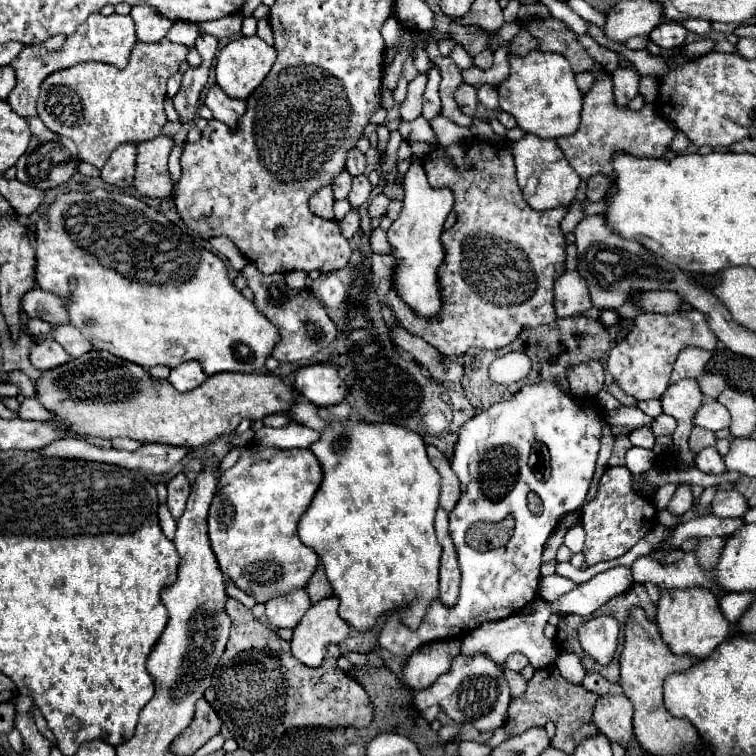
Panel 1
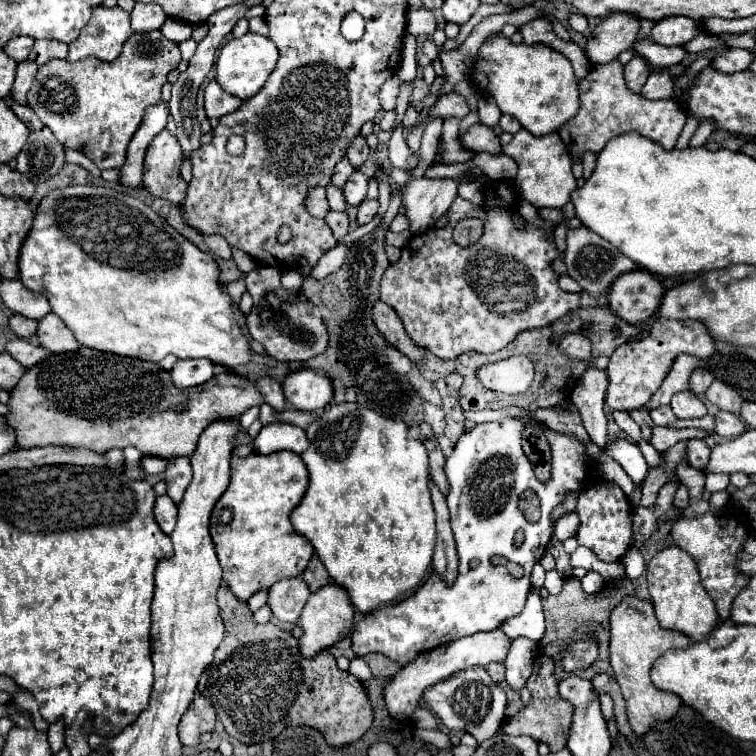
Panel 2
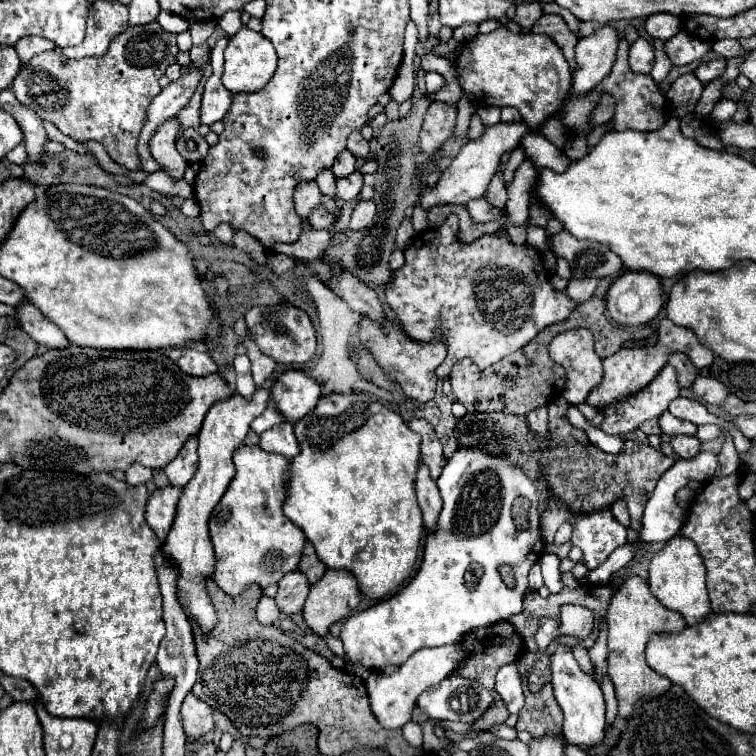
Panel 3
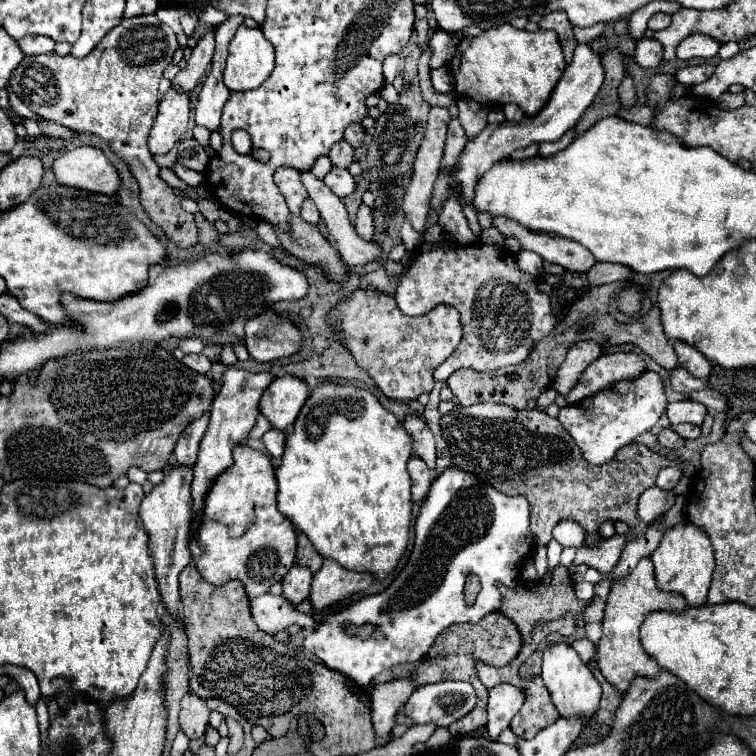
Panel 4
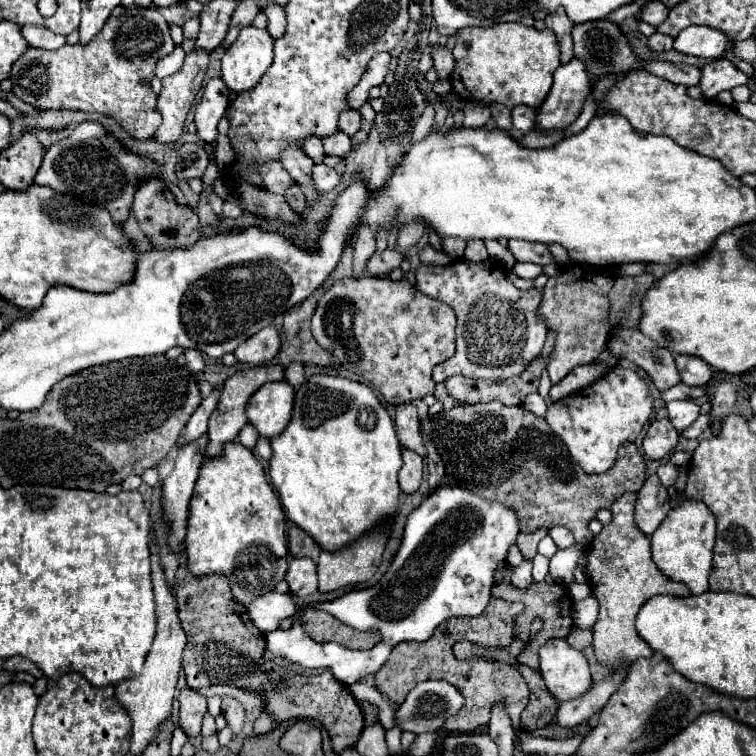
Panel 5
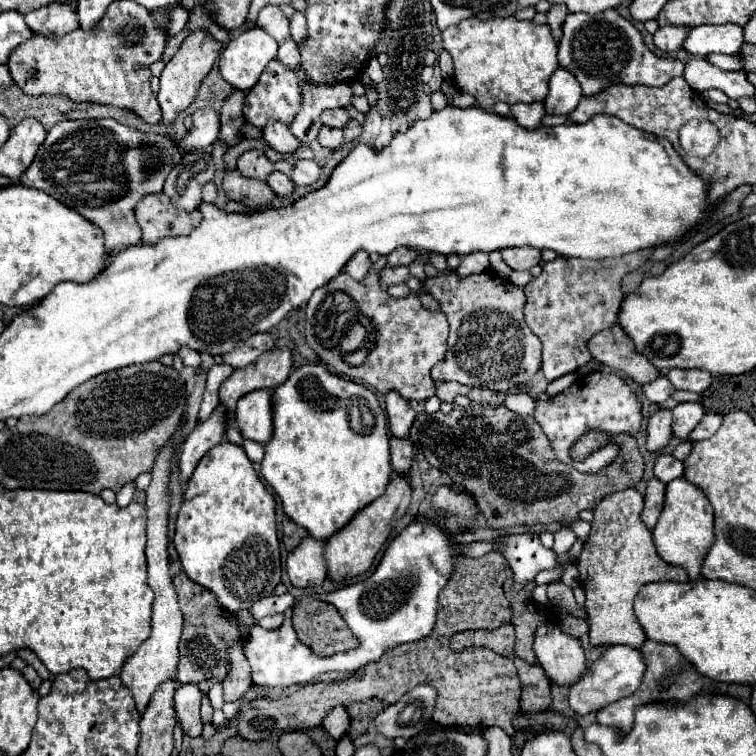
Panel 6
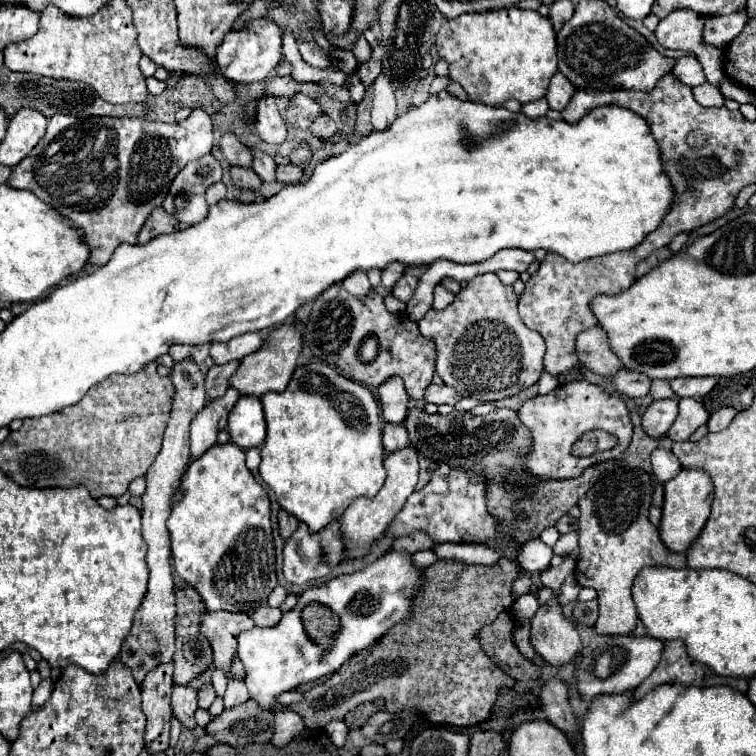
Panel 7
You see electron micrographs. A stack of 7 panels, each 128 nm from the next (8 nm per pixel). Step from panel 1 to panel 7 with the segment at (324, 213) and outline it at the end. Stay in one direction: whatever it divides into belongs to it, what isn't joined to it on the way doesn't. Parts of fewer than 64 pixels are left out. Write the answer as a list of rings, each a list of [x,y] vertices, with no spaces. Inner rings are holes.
[[[232,132],[222,134],[222,138],[220,138],[220,152],[222,152],[224,160],[228,160],[232,166],[250,168],[252,154],[250,154],[250,150],[236,138],[236,134],[232,134]]]

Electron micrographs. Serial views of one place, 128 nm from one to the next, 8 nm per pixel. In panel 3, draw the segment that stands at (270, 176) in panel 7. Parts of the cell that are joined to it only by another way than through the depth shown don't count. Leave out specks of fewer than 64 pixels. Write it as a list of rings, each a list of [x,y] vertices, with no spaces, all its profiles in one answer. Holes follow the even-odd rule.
[[[314,208],[312,214],[308,216],[308,222],[316,228],[316,230],[324,230],[324,228],[330,228],[332,226],[332,214],[326,210],[326,208]]]

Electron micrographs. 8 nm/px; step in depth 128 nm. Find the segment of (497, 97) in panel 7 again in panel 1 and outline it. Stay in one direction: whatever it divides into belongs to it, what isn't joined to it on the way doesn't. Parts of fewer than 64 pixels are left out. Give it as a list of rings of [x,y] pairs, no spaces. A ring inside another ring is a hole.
[[[532,50],[528,56],[510,54],[508,64],[510,76],[498,84],[502,110],[512,114],[518,126],[528,134],[540,138],[558,138],[566,134],[570,136],[580,124],[582,92],[576,86],[568,60],[556,52]]]

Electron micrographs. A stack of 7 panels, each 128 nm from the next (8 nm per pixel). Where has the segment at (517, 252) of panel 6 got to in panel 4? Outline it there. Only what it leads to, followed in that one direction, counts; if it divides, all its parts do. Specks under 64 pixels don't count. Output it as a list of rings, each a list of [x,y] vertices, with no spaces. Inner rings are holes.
[[[496,220],[496,228],[508,238],[518,240],[522,250],[536,252],[542,260],[560,264],[570,272],[588,272],[596,260],[588,256],[588,250],[572,240],[560,240],[558,236],[536,236],[534,232],[524,232],[520,224],[508,224],[506,220]]]

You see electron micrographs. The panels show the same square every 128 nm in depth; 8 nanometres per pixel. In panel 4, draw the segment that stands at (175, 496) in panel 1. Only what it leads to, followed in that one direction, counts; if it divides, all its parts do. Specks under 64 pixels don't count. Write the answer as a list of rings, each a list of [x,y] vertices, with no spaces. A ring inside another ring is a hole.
[[[204,412],[200,418],[192,420],[186,430],[182,432],[178,444],[176,444],[176,450],[174,450],[174,458],[178,464],[194,464],[196,462],[196,454],[198,454],[198,446],[200,446],[200,440],[208,428],[208,420],[210,420],[210,412]]]

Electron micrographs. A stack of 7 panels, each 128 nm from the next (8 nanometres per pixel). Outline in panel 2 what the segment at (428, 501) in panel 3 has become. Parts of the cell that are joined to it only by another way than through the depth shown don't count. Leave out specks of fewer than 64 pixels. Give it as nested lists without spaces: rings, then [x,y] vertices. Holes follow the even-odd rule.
[[[434,482],[428,484],[430,494],[432,494],[432,504],[436,512],[436,548],[434,548],[434,560],[432,560],[432,570],[440,572],[448,582],[456,578],[458,570],[458,556],[456,556],[456,544],[454,536],[450,530],[450,514],[448,506],[444,500],[444,494],[438,490]]]

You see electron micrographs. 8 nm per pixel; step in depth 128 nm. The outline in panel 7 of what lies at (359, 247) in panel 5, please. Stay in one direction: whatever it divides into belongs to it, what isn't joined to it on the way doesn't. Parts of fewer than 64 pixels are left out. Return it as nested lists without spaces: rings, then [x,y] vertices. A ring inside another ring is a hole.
[[[356,272],[356,276],[348,276],[348,280],[344,282],[344,288],[352,292],[352,296],[356,298],[364,298],[370,292],[370,282],[364,272]]]

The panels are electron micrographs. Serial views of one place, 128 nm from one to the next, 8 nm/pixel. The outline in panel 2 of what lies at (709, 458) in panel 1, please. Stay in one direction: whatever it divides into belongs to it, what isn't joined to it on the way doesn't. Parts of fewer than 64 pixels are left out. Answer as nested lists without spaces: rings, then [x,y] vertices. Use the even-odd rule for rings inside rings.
[[[688,440],[686,442],[686,460],[694,468],[702,468],[708,462],[708,452],[710,448],[706,446],[704,440]]]

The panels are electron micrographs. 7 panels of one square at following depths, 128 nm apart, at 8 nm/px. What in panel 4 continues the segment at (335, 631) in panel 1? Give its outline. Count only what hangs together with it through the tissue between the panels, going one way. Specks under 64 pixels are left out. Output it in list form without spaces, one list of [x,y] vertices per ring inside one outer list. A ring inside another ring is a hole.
[[[326,558],[322,568],[314,574],[310,602],[314,610],[324,610],[350,594],[366,590],[372,580],[374,576],[370,572],[354,572]]]

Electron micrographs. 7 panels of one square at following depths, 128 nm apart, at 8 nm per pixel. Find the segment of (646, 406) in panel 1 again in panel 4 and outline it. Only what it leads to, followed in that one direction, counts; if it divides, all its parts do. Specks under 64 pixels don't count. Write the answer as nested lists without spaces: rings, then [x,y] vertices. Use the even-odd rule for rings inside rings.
[[[674,424],[672,426],[676,434],[680,434],[684,440],[696,440],[702,434],[702,426],[698,424]]]

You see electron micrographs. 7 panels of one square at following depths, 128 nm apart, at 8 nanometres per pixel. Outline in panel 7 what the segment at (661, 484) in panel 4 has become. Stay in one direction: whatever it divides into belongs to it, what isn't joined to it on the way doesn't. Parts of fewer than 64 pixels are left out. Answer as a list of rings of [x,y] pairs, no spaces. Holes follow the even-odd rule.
[[[656,448],[652,452],[652,470],[660,482],[668,482],[670,478],[674,478],[680,468],[682,464],[676,460],[676,456],[670,450]]]

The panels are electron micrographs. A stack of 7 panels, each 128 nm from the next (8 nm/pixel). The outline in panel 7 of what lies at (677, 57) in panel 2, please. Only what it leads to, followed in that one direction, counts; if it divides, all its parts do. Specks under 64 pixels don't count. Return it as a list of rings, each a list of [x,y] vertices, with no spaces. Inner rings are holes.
[[[746,8],[736,10],[728,16],[708,16],[706,26],[704,26],[702,42],[710,44],[710,46],[724,48],[726,44],[732,42],[732,38],[736,38],[742,32],[746,22],[748,22]]]

